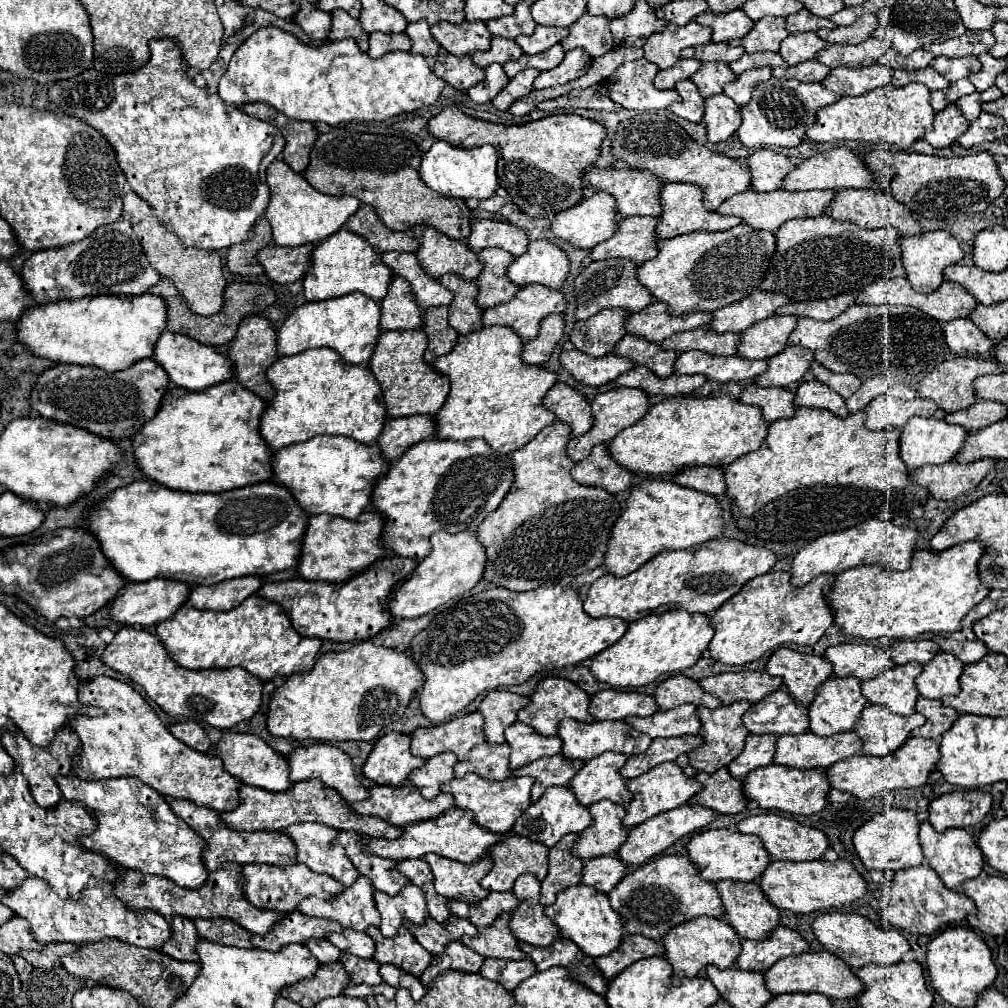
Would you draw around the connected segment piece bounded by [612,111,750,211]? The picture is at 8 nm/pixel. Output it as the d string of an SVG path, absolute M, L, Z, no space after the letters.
M664 111L638 113L630 119L624 119L612 139L612 153L626 167L644 169L648 173L654 173L662 181L698 185L704 191L704 205L710 211L718 209L724 199L750 187L750 173L744 163L738 163L696 143L676 121L668 119Z

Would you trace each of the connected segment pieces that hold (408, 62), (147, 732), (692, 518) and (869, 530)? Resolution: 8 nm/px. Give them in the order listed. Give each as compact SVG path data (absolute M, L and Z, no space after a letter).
M262 27L252 33L234 53L226 73L218 83L220 99L228 105L246 105L246 103L266 103L286 117L298 121L322 121L328 125L338 125L344 121L384 121L400 113L416 111L424 105L432 105L446 81L436 77L428 67L422 55L412 55L408 51L392 51L380 59L372 59L368 53L362 53L352 39L342 39L326 45L304 45L296 37L284 33L276 27Z
M102 675L102 677L92 679L90 683L84 683L78 697L82 699L84 705L94 705L104 711L100 717L74 717L70 721L72 729L78 733L82 747L84 747L78 763L72 769L78 779L98 781L98 779L116 779L116 777L136 777L142 783L146 783L148 787L156 789L164 797L188 799L188 801L194 801L196 805L206 805L220 813L226 813L226 811L232 811L238 807L238 791L242 787L242 781L238 777L230 775L222 767L222 761L216 755L198 753L196 749L190 749L186 743L178 741L166 729L166 725L160 723L156 711L144 701L144 697L138 691L134 691L134 687Z
M644 479L632 487L626 507L610 531L610 545L602 567L610 575L624 577L664 549L688 549L720 535L722 515L712 495L662 479Z
M870 519L856 527L836 531L830 535L822 535L798 551L798 555L792 561L792 569L790 569L790 575L792 575L790 583L794 587L802 587L822 573L838 575L846 569L852 569L858 565L872 565L872 563L882 565L890 571L906 571L910 565L916 539L918 539L916 529L896 527L890 521L880 521L880 519Z

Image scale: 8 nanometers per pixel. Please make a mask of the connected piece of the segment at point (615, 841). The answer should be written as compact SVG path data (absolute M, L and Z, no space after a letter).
M598 801L590 805L594 823L580 833L574 845L574 855L588 861L602 855L614 855L628 839L628 829L622 825L626 809L612 801Z

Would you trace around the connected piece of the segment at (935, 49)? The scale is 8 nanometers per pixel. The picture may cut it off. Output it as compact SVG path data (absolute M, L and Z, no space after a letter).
M966 31L962 37L948 39L944 43L932 43L928 49L930 53L944 55L944 57L966 57L966 55L980 55L994 45L992 31Z

